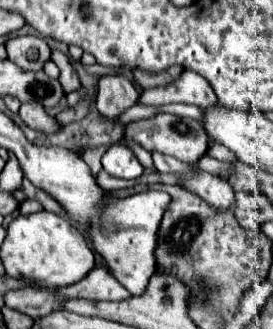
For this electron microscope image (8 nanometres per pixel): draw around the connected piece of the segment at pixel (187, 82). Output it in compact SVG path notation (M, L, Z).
M183 70L181 78L165 88L153 88L143 90L139 96L139 104L143 106L163 106L171 102L183 102L183 104L195 104L199 108L209 108L217 104L217 96L209 82L195 74Z

